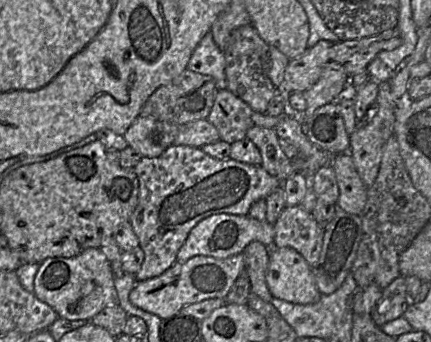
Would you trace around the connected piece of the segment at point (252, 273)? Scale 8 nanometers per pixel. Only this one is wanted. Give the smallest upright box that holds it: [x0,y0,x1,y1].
[243,241,273,303]

